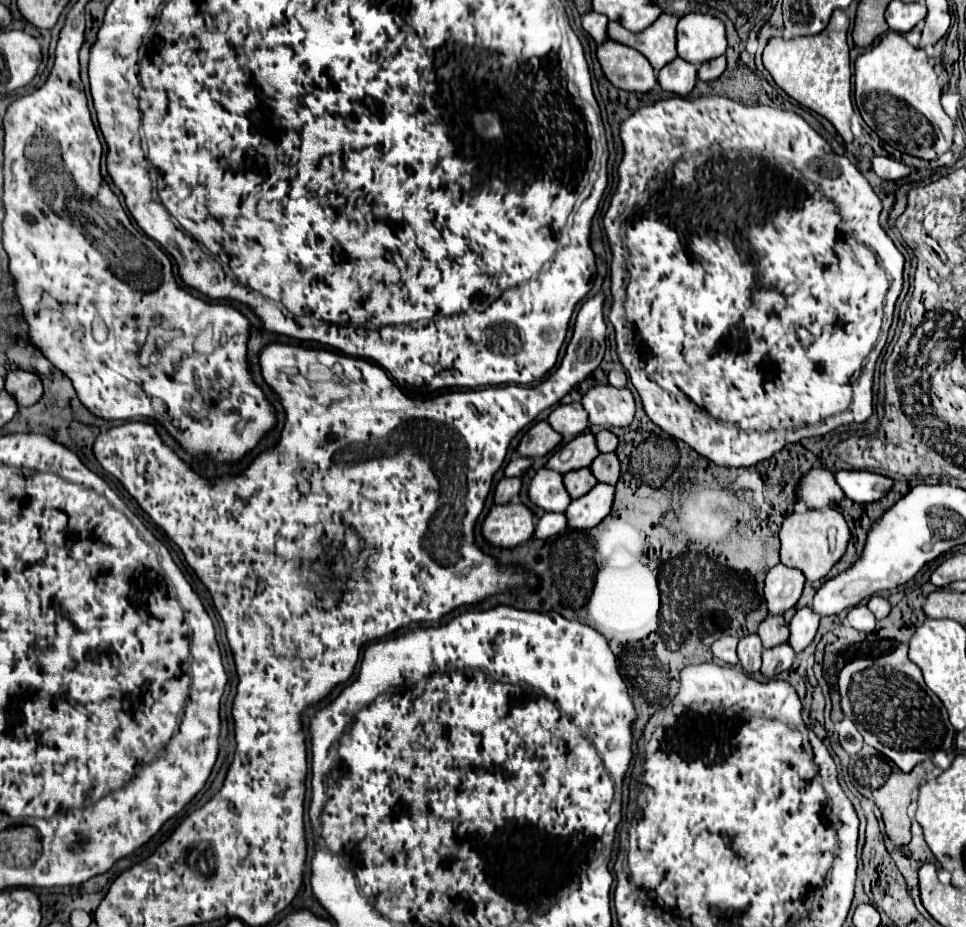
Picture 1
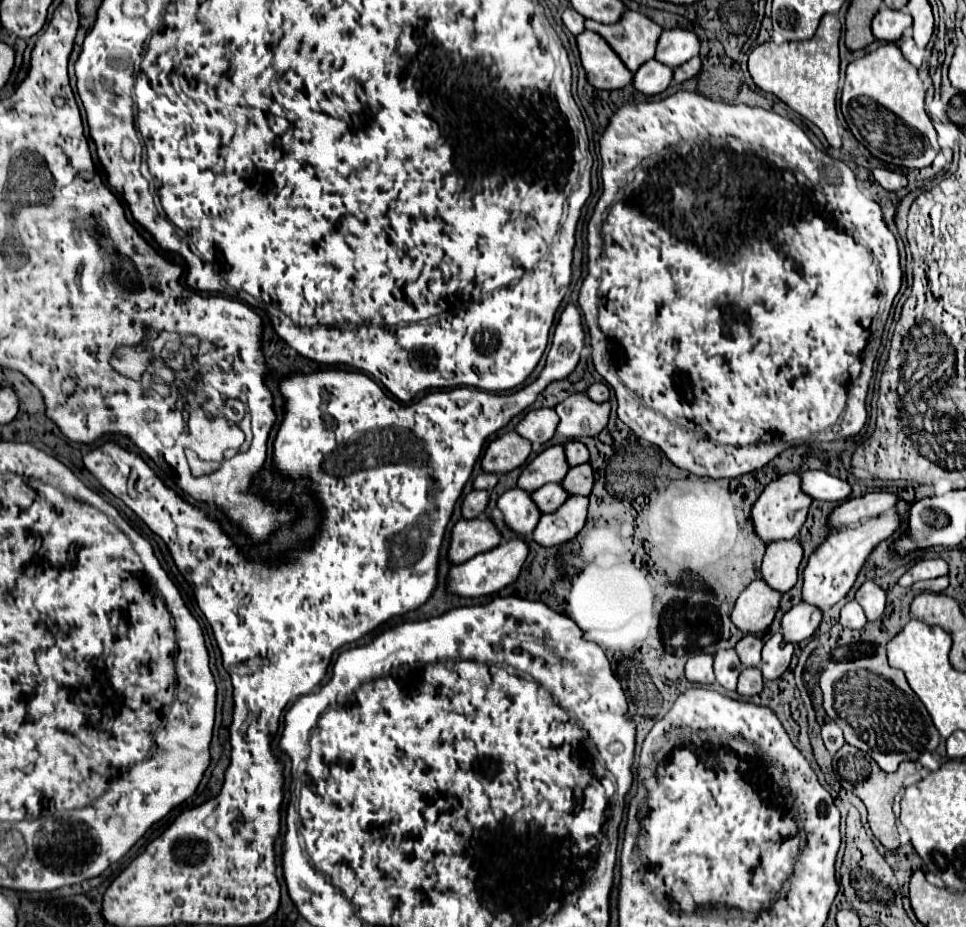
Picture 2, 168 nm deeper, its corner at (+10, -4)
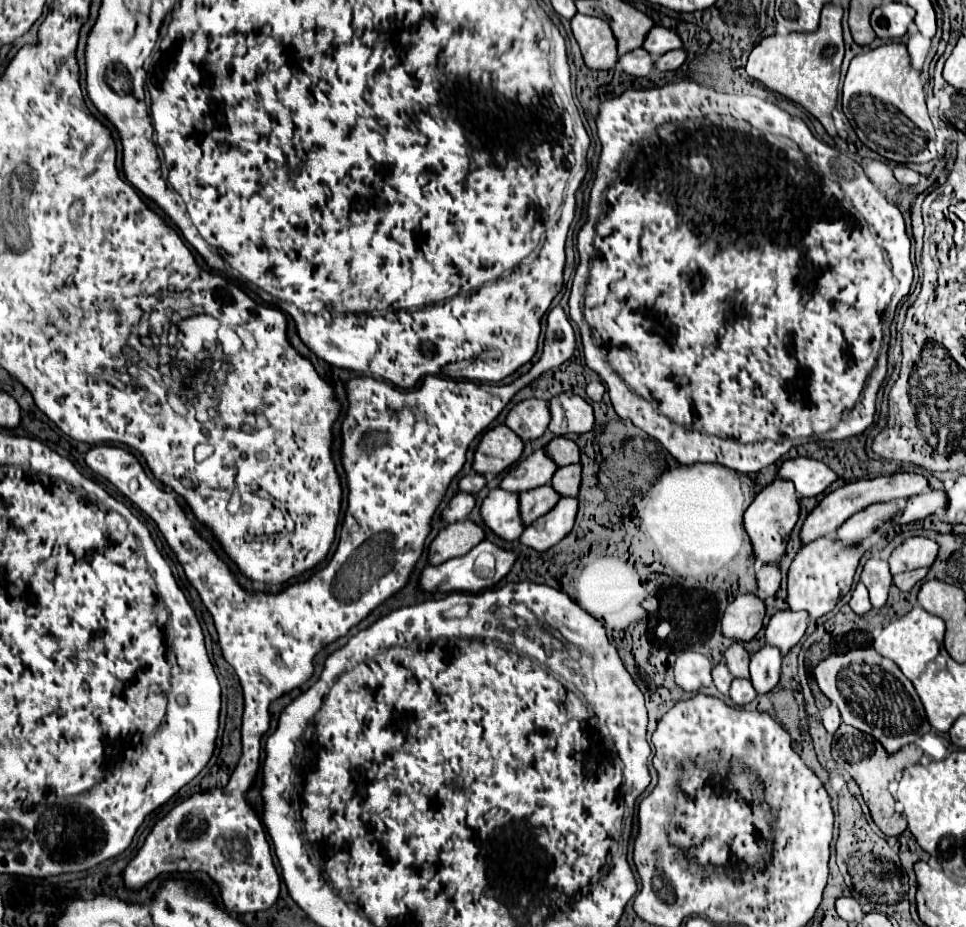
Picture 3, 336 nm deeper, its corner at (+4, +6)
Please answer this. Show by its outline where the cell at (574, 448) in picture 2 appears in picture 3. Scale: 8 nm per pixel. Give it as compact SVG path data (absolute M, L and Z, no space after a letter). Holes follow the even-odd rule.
M553 437L549 443L547 443L547 455L559 465L571 465L571 463L579 463L581 459L581 451L577 447L575 441L567 439L567 437Z

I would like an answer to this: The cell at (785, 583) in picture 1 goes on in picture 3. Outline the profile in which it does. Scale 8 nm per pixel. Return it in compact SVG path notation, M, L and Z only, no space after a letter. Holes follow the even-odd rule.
M755 593L737 595L733 603L725 609L721 631L725 637L737 641L749 641L763 629L765 601Z

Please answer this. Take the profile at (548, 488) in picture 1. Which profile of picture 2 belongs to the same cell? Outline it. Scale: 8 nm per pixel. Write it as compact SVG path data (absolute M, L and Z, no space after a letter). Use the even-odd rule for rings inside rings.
M517 487L505 491L497 499L497 509L503 513L505 525L521 537L531 535L541 517L533 501L529 501L529 493L523 493L523 489L517 489Z

